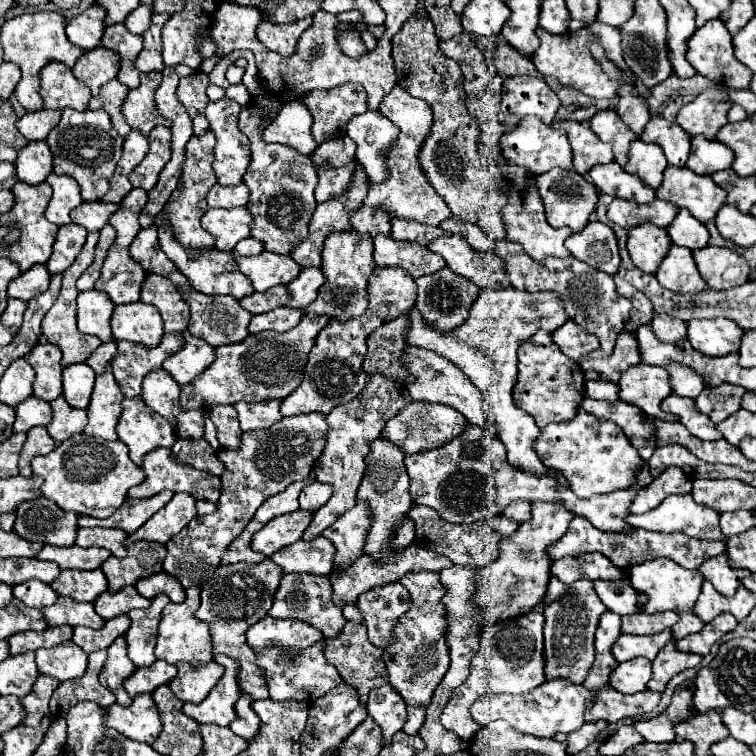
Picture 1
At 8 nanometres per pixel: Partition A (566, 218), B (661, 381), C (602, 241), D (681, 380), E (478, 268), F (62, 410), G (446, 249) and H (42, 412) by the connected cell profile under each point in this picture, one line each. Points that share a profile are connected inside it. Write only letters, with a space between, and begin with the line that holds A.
A
B
C
D
E G
F
H

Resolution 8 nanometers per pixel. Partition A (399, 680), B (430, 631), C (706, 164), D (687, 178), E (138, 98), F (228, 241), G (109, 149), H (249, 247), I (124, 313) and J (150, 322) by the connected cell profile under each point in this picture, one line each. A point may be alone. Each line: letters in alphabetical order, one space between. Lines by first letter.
A B
C
D
E
F
G
H
I J

